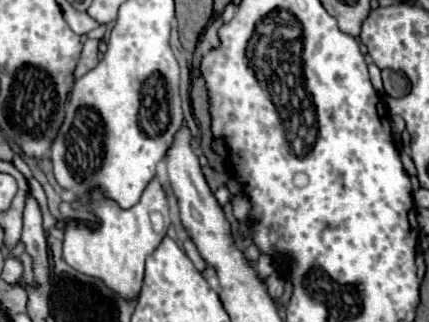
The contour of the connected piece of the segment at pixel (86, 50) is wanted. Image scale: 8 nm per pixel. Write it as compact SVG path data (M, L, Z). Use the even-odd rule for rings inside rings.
M87 39L83 45L83 53L79 59L79 65L75 69L75 77L83 77L87 71L91 71L97 65L97 47L99 47L101 39Z

